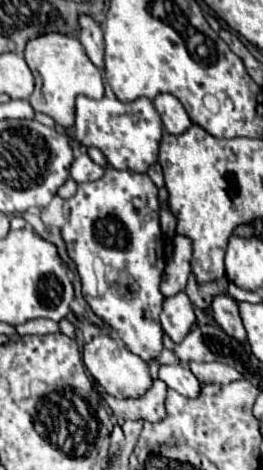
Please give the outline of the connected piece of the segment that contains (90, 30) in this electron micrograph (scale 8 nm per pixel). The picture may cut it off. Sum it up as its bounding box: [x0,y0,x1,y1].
[80,16,104,70]

